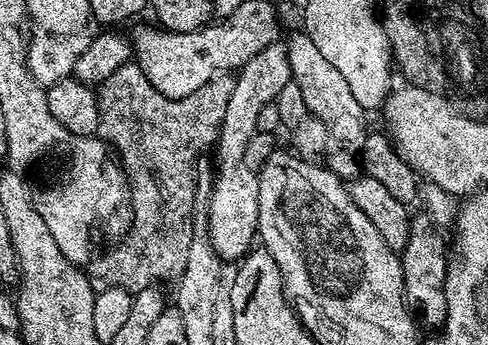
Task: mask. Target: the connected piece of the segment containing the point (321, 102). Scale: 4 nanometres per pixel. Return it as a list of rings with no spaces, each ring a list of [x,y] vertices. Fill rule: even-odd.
[[[299,33],[286,39],[288,49],[288,60],[292,70],[292,82],[302,89],[302,97],[306,100],[306,109],[309,116],[314,119],[320,119],[322,125],[326,125],[328,134],[328,146],[331,148],[331,158],[340,159],[344,151],[359,153],[364,144],[364,139],[370,134],[369,128],[364,128],[364,119],[366,112],[358,101],[354,101],[354,93],[350,93],[350,85],[342,78],[342,73],[322,57],[318,45],[308,34]]]

